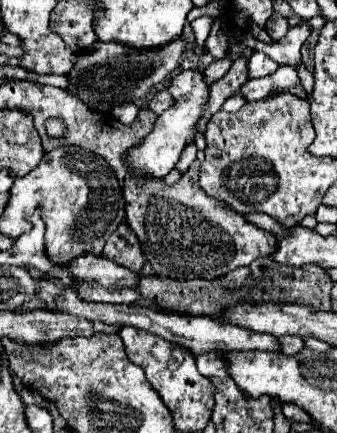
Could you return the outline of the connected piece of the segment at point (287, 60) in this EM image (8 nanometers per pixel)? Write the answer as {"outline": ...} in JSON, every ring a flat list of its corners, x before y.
{"outline":[[300,22,298,26,290,26,290,30,282,42,264,44,264,42,258,42,250,32,244,36,242,42,254,50,262,50,264,54,268,54,278,64,296,66,300,62,300,48,302,48,304,40,310,36,310,32,312,32,312,28,306,22]]}

